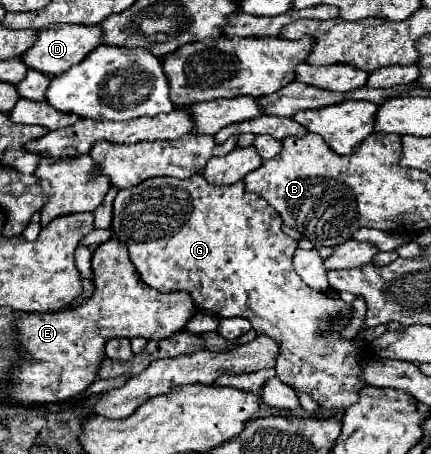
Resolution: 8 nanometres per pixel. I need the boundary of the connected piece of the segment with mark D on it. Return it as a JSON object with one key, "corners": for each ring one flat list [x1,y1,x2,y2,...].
{"corners":[[56,25,56,27,48,27,48,29,38,31,38,39,20,59,28,69,56,77,60,73,66,73,72,65,82,61,94,47,98,47,100,45,100,33,102,31,98,25]]}

